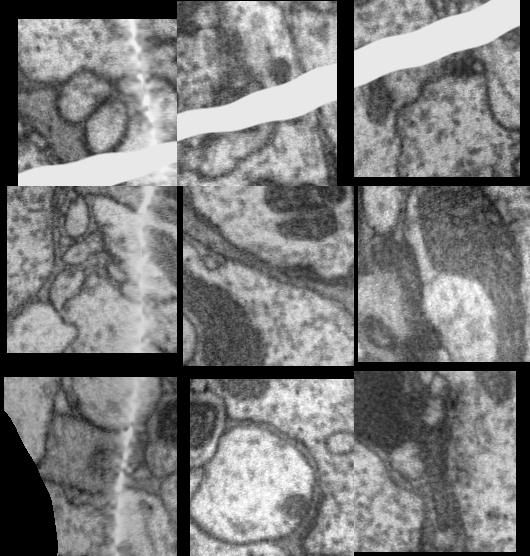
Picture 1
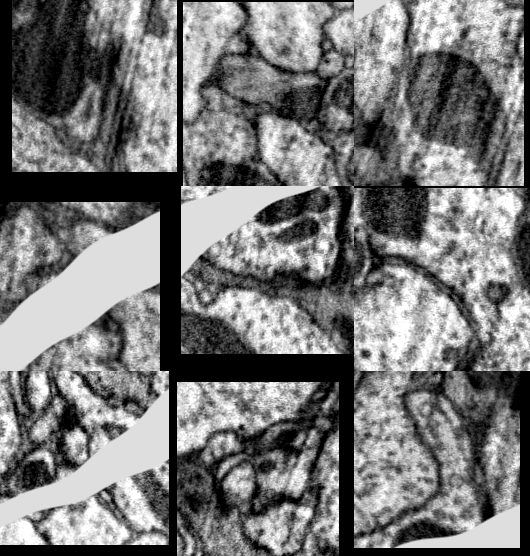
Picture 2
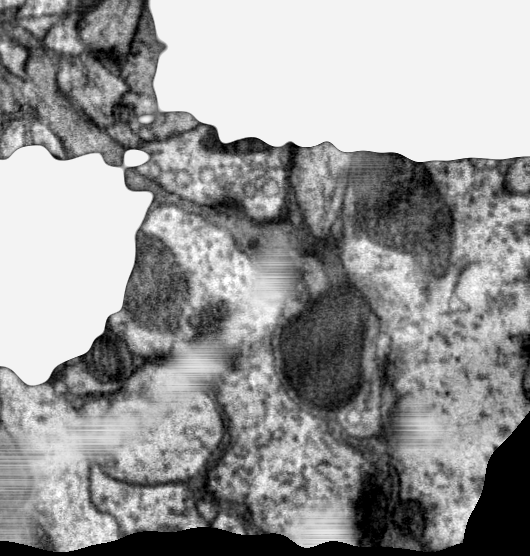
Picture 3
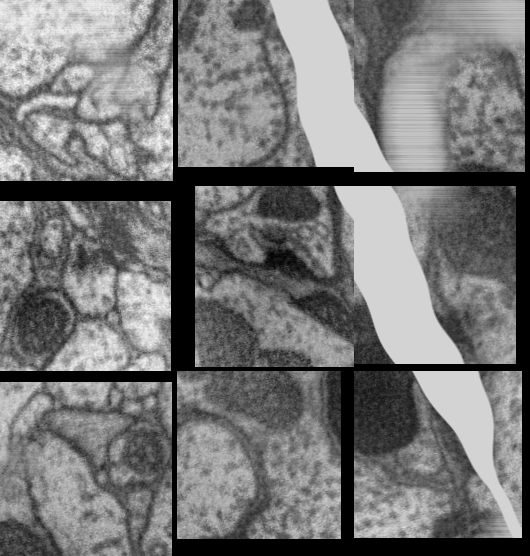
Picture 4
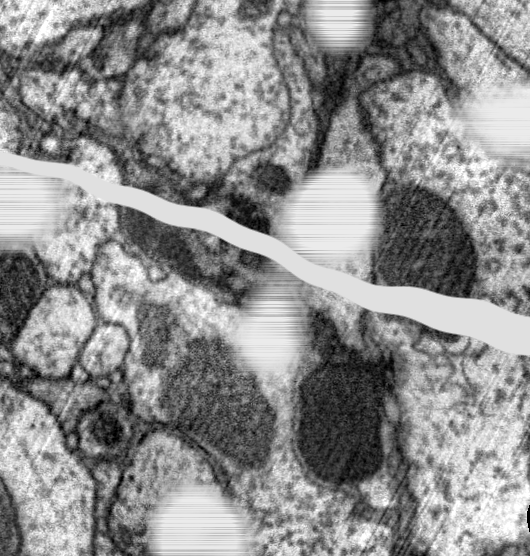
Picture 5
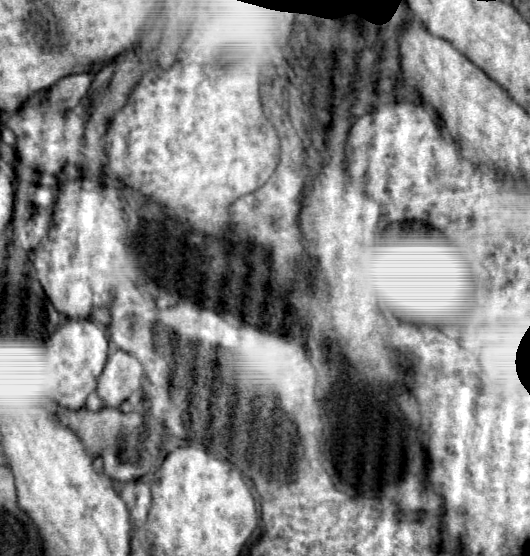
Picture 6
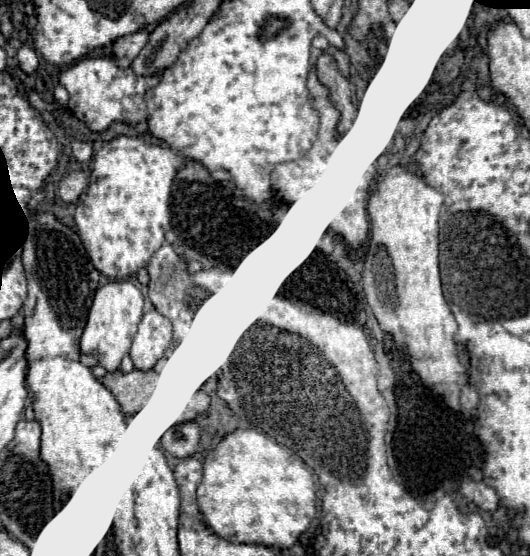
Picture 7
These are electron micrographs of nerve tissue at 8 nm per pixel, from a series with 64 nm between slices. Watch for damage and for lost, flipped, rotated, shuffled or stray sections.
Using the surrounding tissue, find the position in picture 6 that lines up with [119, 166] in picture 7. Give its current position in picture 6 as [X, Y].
[76, 209]

